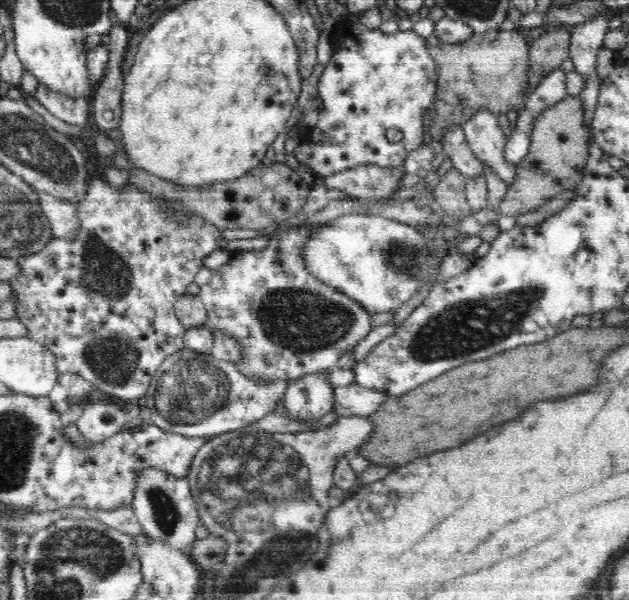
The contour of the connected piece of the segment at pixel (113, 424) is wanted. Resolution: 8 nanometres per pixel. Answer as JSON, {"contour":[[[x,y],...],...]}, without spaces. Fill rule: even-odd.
{"contour":[[[101,400],[87,402],[76,422],[79,432],[89,443],[97,443],[114,436],[128,422],[124,408]]]}

